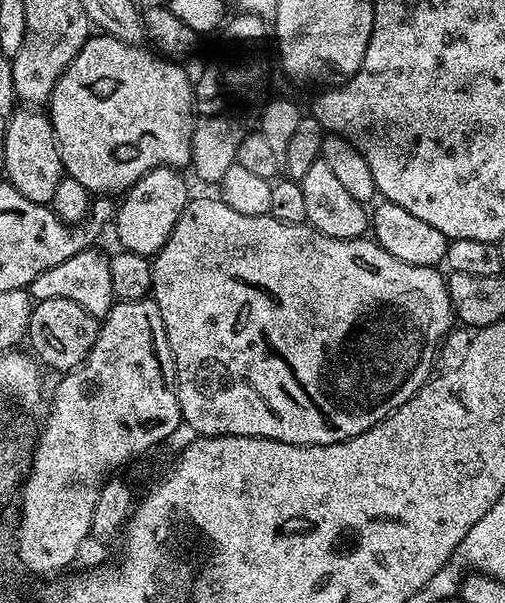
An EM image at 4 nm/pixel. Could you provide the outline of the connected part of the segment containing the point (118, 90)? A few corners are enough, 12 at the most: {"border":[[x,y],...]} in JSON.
{"border":[[89,36],[46,103],[93,196],[192,161],[179,61]]}

